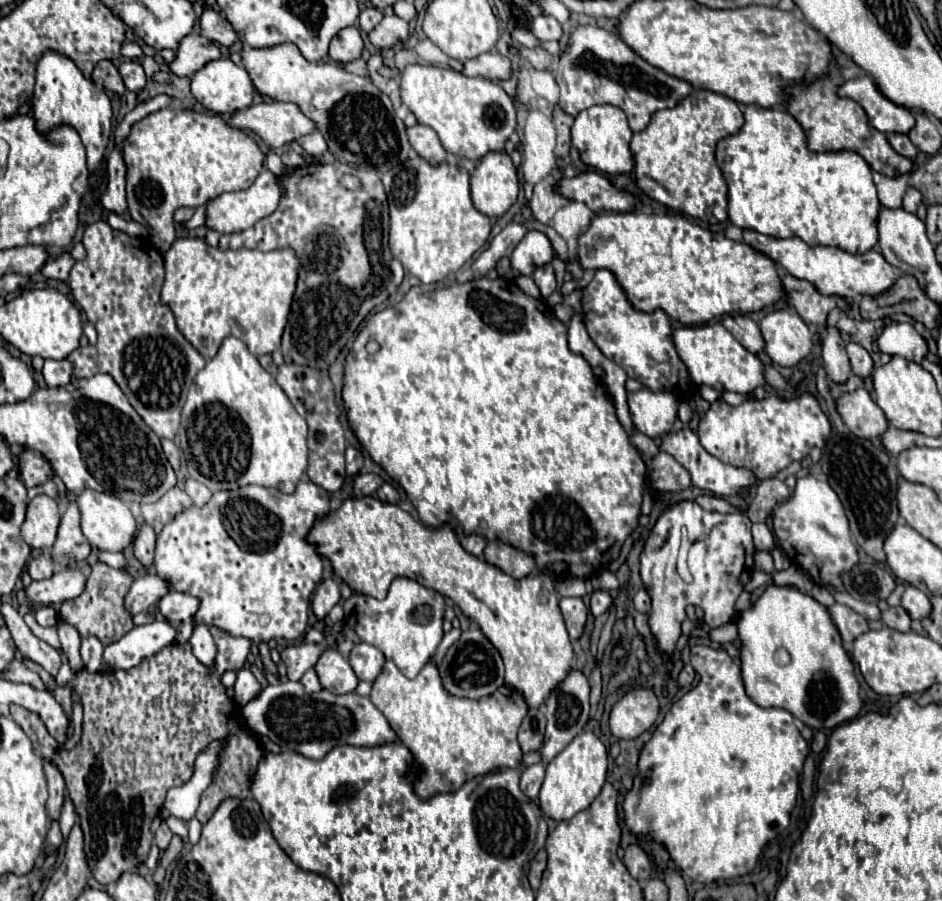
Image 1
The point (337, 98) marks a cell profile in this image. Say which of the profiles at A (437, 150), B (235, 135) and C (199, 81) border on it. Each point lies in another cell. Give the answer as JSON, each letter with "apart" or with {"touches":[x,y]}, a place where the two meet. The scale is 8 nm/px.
{"A":{"touches":[408,139]},"B":"apart","C":{"touches":[249,76]}}

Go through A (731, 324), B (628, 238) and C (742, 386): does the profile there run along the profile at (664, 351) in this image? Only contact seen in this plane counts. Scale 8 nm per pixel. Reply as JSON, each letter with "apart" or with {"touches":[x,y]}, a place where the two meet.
{"A":"apart","B":{"touches":[626,295]},"C":{"touches":[682,360]}}

